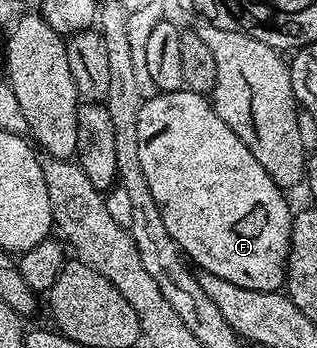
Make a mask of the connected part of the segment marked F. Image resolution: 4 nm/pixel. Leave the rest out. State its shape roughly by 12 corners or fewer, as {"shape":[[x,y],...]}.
{"shape":[[211,100],[139,109],[139,155],[195,268],[286,282],[292,210]]}

